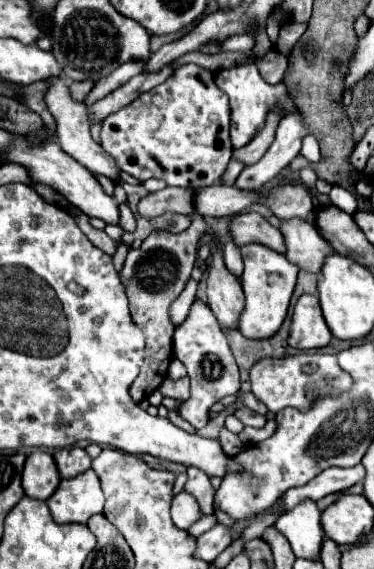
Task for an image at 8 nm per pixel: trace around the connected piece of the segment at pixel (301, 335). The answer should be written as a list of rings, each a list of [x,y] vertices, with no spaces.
[[[302,295],[292,313],[288,345],[294,349],[320,349],[332,339],[316,295]]]

